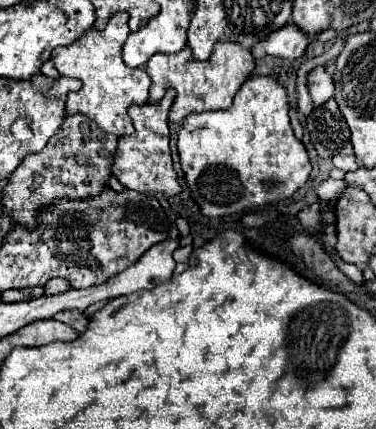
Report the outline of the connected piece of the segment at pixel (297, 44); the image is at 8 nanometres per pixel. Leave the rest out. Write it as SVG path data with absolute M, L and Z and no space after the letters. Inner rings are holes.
M288 22L286 26L282 26L282 30L278 30L278 34L270 34L270 38L262 42L262 46L270 56L292 58L292 60L300 58L306 52L308 44L310 38L294 22Z

